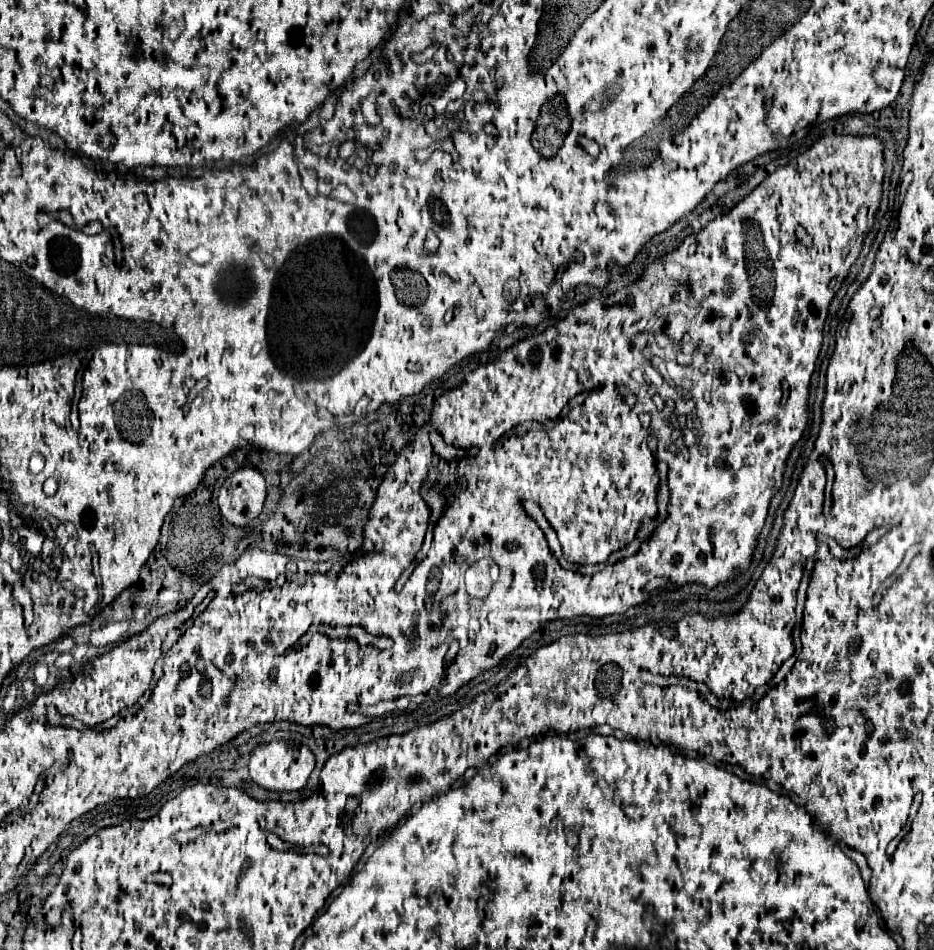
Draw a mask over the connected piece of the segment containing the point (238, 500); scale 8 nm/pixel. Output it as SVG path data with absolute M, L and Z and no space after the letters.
M240 465L224 479L218 503L220 513L234 525L250 525L262 511L266 499L266 481L252 465Z

